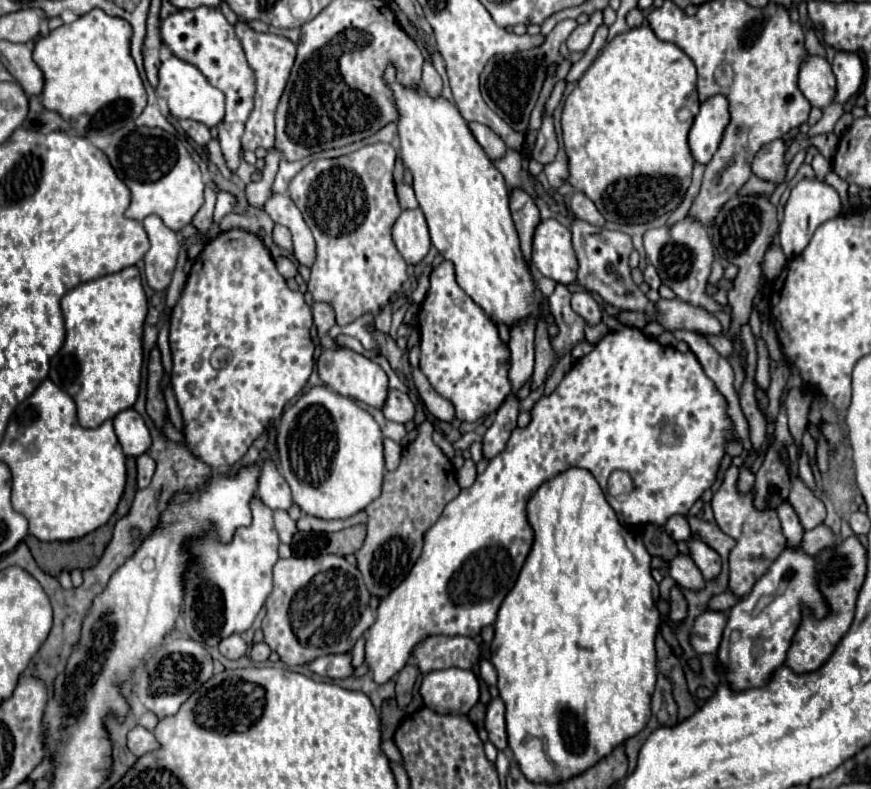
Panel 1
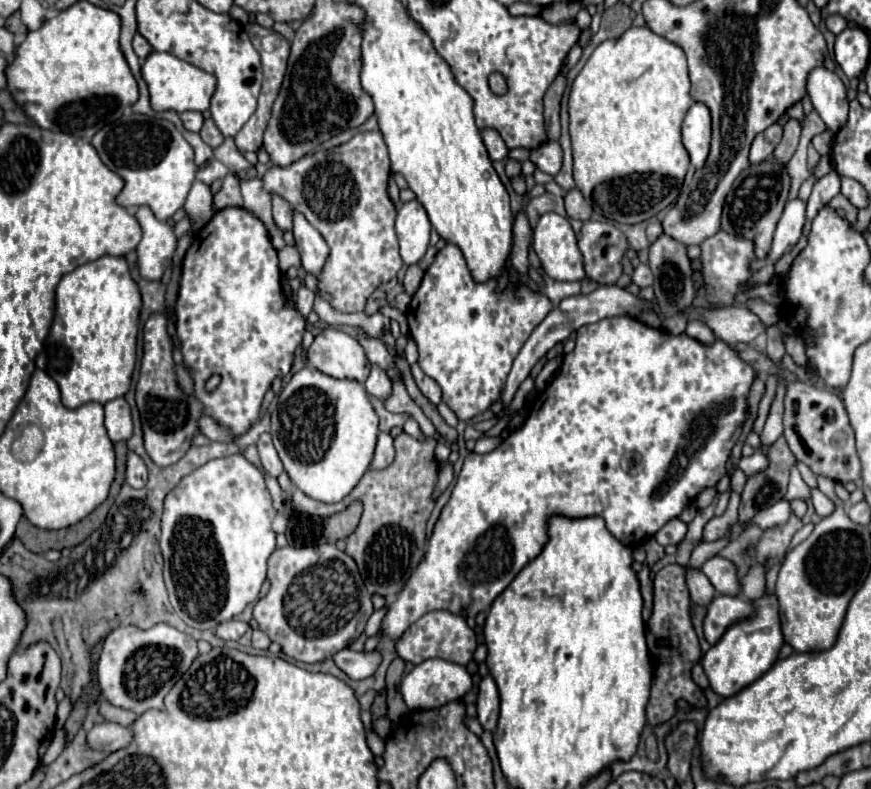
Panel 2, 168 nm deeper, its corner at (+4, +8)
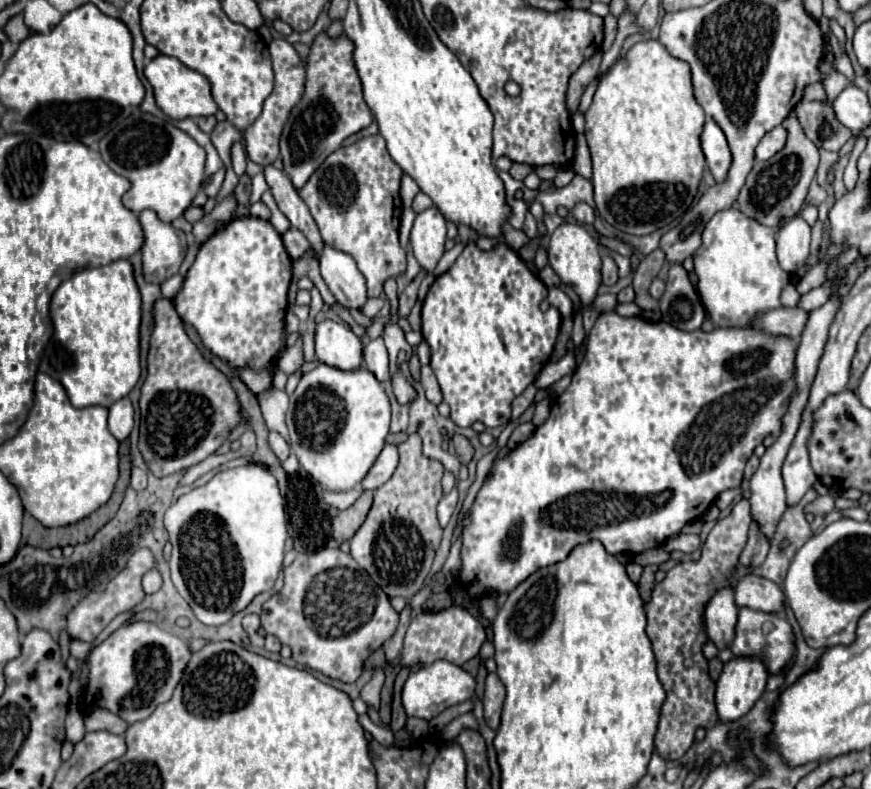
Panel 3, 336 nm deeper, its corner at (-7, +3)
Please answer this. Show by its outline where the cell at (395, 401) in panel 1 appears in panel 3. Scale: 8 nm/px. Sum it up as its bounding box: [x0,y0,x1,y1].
[362,337,388,381]

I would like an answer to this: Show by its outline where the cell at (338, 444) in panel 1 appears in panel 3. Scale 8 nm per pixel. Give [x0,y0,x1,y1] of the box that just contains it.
[286,363,390,491]

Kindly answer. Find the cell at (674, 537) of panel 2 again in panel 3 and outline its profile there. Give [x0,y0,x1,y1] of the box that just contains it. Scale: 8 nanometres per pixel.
[664,535,700,553]

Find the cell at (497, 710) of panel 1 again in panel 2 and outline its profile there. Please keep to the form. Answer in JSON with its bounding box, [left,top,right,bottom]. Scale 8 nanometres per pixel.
[477,676,499,732]

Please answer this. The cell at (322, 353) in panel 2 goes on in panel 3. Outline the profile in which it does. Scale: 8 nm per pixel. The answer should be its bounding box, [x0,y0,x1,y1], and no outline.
[316,319,362,371]

